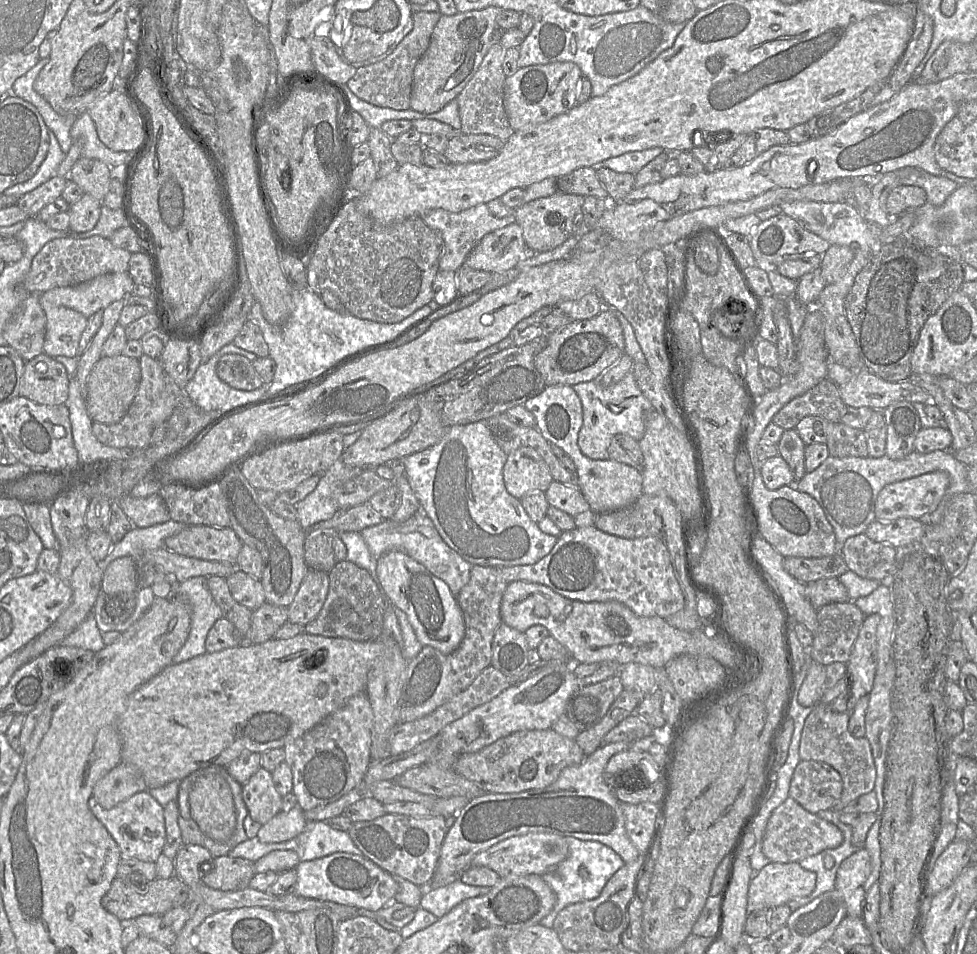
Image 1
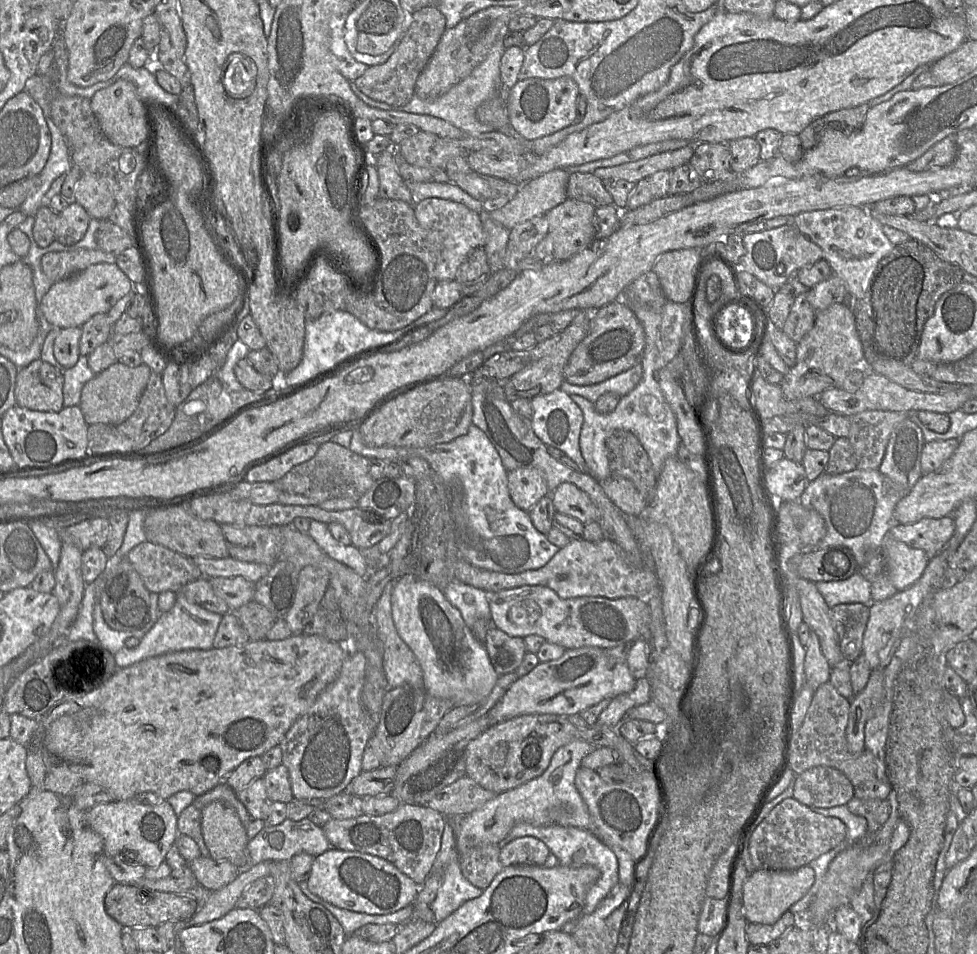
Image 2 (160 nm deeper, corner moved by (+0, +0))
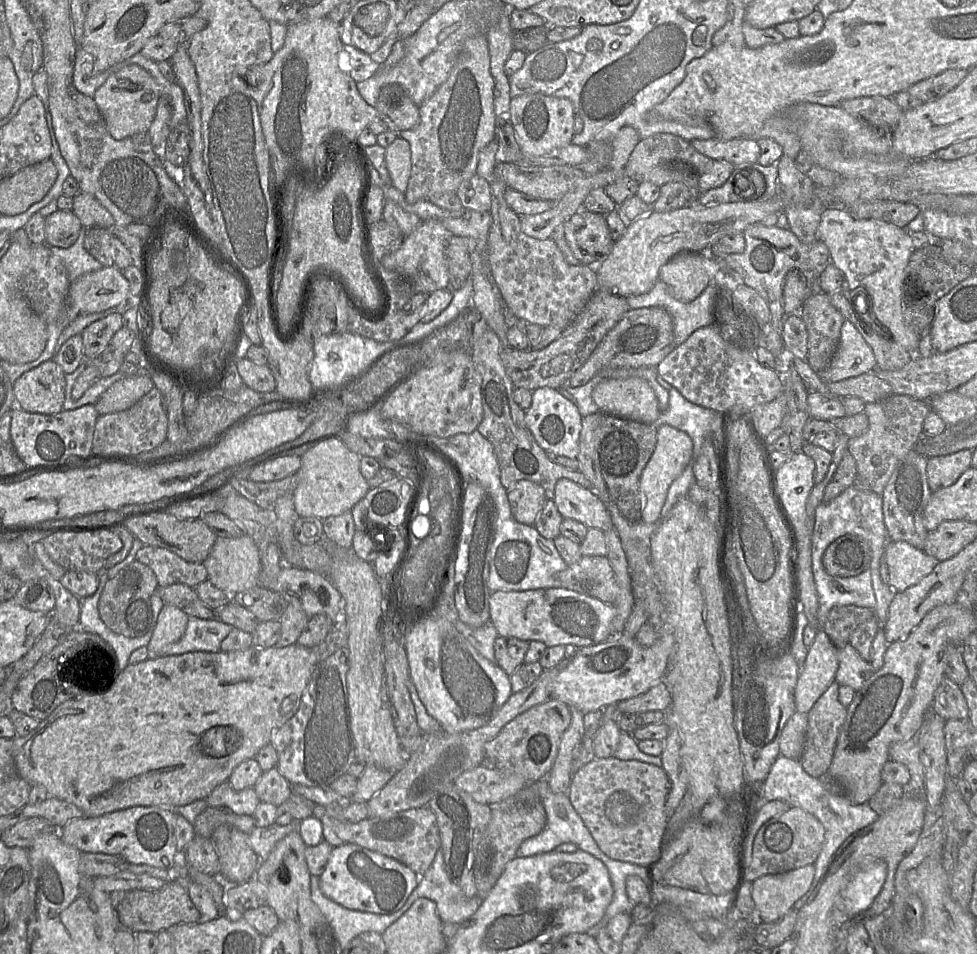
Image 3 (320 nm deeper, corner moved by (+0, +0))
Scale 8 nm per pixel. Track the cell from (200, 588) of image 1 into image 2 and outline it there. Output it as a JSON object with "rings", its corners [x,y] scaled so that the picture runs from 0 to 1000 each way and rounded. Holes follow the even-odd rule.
{"rings":[[[180,623],[180,630],[176,638],[164,644],[158,656],[143,670],[140,678],[131,679],[127,677],[116,686],[119,697],[121,700],[127,700],[144,692],[174,683],[216,680],[226,647],[224,644],[193,631],[188,625]]]}

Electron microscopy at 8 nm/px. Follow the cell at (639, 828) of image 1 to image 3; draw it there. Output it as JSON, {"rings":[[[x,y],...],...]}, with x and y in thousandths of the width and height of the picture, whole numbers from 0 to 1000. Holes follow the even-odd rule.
{"rings":[[[629,794],[609,795],[589,809],[581,834],[589,850],[597,860],[614,891],[623,899],[659,909],[669,906],[678,894],[679,878],[684,863],[682,839],[685,818],[678,806],[652,797],[635,797]]]}

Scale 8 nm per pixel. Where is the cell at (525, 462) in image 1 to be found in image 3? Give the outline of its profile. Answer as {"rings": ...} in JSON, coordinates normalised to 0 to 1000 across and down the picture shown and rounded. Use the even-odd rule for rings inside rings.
{"rings":[[[531,503],[520,512],[519,522],[525,542],[537,550],[547,550],[550,539],[560,524],[557,513],[542,503]]]}

